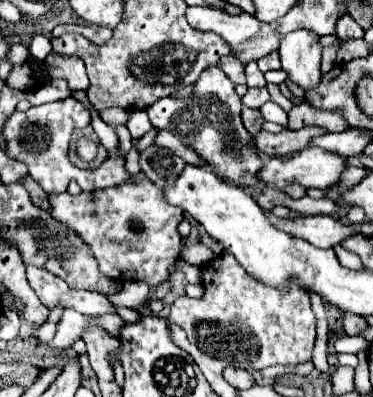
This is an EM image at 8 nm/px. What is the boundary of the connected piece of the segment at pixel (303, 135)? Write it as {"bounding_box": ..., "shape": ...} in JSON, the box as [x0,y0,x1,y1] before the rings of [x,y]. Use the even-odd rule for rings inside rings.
{"bounding_box":[252,126,324,156],"shape":[[[306,126],[300,130],[282,130],[280,134],[272,134],[266,130],[260,130],[252,136],[252,144],[256,144],[256,152],[266,156],[288,156],[292,152],[304,150],[310,142],[310,138],[324,134],[324,128]]]}

